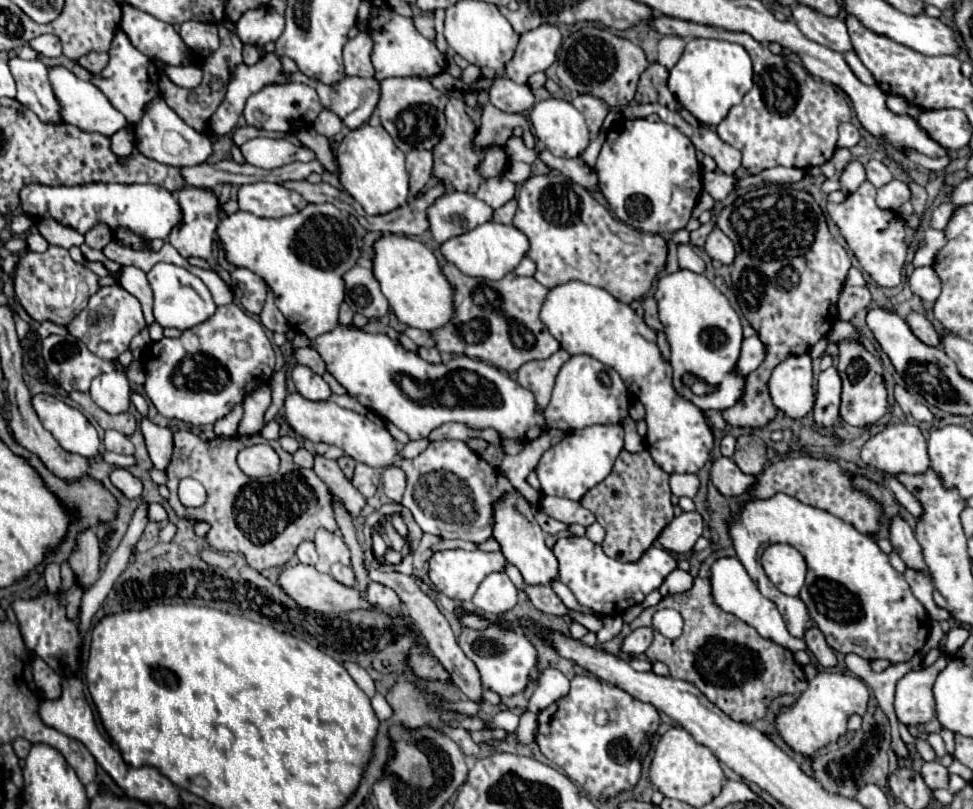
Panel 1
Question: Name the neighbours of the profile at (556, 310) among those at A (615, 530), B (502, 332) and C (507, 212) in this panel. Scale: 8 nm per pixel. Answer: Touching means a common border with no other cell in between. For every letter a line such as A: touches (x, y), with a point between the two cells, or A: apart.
A: touches (655, 462)
B: touches (544, 323)
C: apart

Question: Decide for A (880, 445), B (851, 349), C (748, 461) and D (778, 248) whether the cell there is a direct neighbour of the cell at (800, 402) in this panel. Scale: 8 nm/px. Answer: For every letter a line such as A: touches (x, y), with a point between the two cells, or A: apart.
A: apart
B: apart
C: apart
D: touches (771, 374)

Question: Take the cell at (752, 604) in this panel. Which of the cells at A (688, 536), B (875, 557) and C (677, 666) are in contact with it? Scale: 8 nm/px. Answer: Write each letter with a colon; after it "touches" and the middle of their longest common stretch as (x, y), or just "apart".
A: apart
B: touches (767, 599)
C: touches (745, 621)

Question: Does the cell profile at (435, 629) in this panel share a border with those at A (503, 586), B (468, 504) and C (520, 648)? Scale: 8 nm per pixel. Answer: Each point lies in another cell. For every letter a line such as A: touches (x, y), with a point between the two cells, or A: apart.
A: apart
B: apart
C: touches (469, 659)

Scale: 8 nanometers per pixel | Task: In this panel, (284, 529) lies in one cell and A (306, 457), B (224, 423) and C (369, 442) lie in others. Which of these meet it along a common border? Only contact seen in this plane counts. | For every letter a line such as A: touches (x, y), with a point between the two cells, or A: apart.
A: touches (297, 465)
B: touches (226, 437)
C: apart

